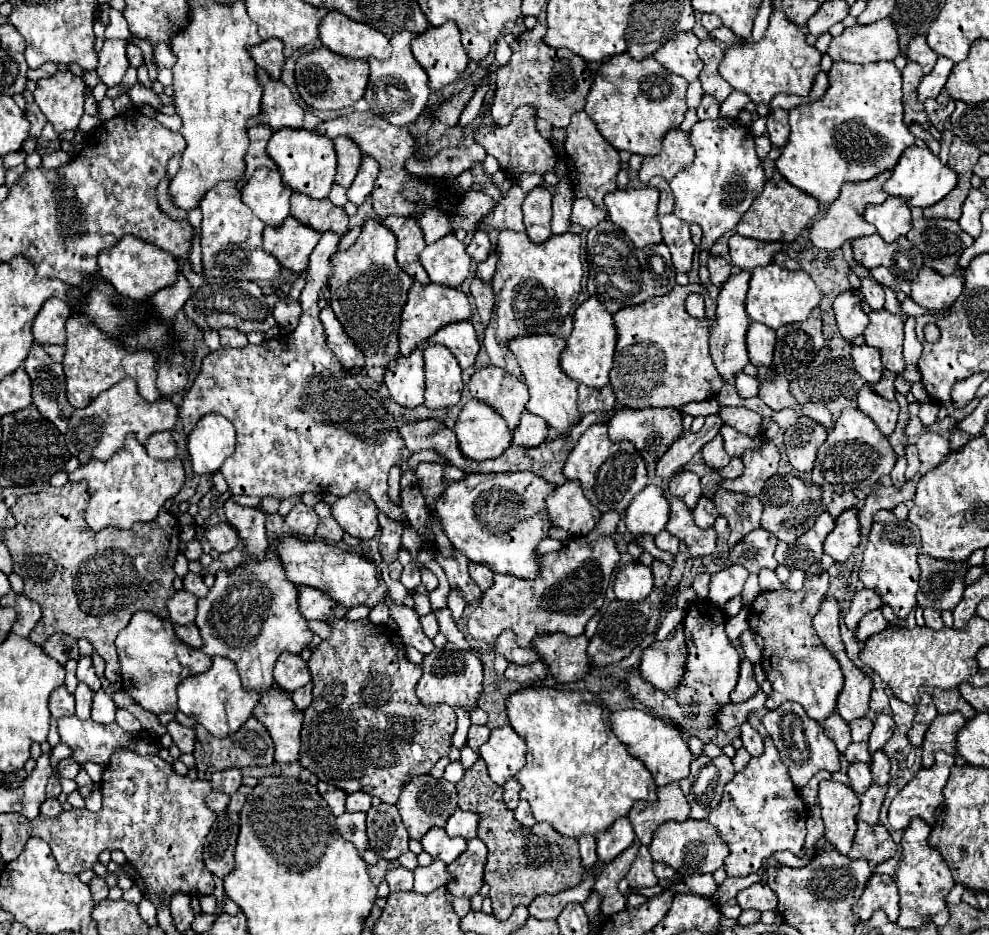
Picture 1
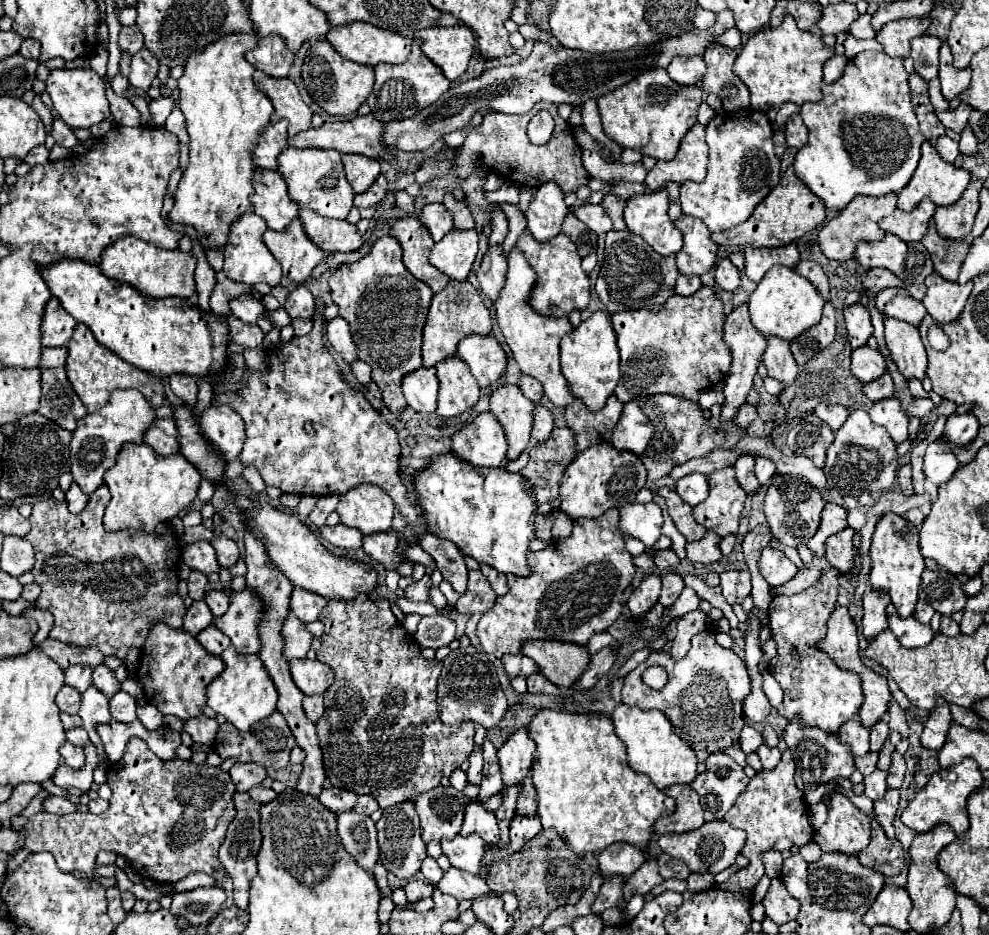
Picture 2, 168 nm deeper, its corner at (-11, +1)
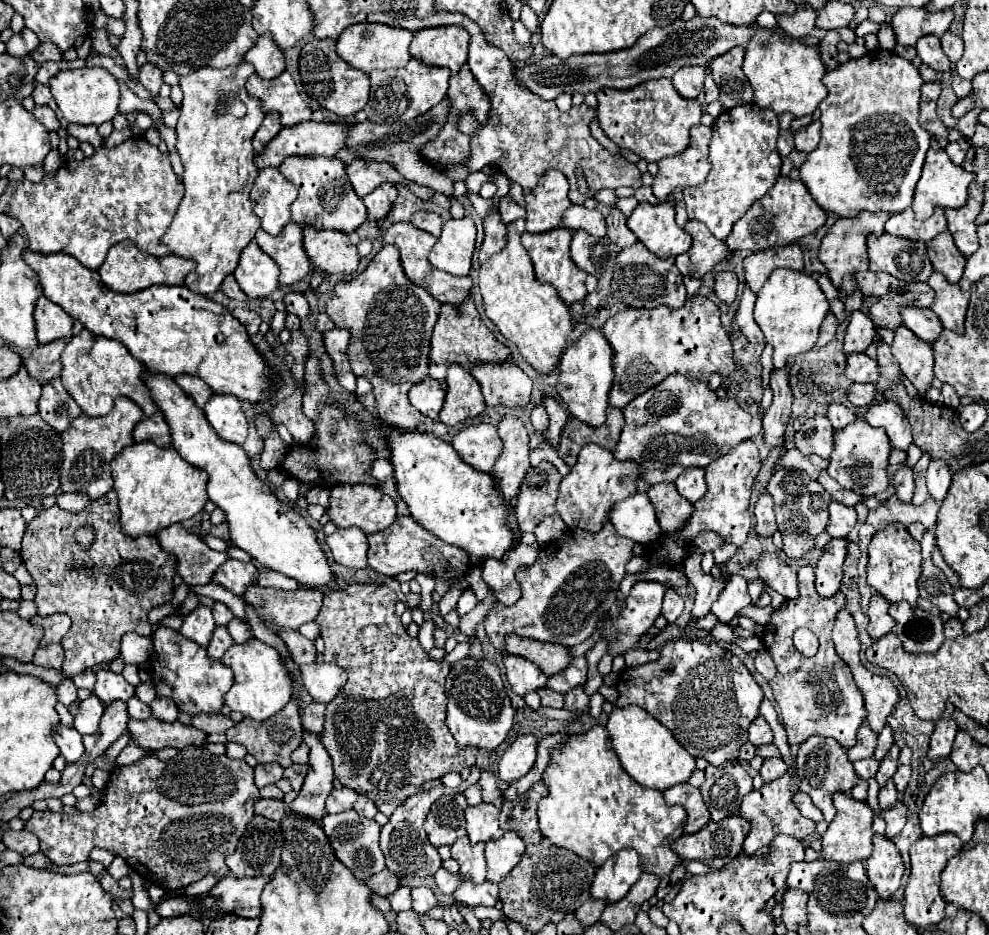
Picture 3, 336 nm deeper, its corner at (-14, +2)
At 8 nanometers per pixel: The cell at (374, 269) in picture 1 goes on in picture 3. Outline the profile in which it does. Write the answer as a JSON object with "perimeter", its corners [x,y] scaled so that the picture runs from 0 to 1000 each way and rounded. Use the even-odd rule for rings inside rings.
{"perimeter":[[[387,263],[379,272],[379,276],[373,280],[369,291],[365,291],[357,299],[343,302],[331,321],[331,332],[329,332],[331,338],[337,342],[341,351],[349,351],[355,355],[351,381],[353,381],[357,400],[369,402],[375,409],[377,424],[383,436],[383,447],[407,460],[418,460],[424,453],[426,443],[414,432],[412,419],[432,402],[434,366],[436,366],[436,355],[442,344],[444,332],[446,332],[446,325],[440,323],[440,319],[436,319],[432,310],[412,299],[403,280],[403,267],[399,267],[399,263]]]}

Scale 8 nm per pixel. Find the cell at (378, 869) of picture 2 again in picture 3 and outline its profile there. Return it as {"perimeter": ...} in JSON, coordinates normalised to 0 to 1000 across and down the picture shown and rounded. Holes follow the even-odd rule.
{"perimeter":[[[385,930],[385,933],[381,933],[379,937],[375,937],[373,941],[369,941],[369,945],[373,948],[373,950],[377,950],[381,956],[385,956],[385,958],[393,958],[395,954],[399,954],[401,952],[401,948],[403,948],[403,941],[401,941],[401,937],[395,933],[395,930]]]}

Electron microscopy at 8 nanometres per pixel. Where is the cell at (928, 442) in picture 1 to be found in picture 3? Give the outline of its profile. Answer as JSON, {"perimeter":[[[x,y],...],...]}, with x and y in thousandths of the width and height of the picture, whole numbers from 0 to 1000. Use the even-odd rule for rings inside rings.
{"perimeter":[[[943,494],[939,496],[939,503],[937,503],[937,522],[939,522],[939,528],[945,537],[953,537],[958,524],[960,524],[960,518],[962,518],[962,505],[958,501],[956,494]]]}

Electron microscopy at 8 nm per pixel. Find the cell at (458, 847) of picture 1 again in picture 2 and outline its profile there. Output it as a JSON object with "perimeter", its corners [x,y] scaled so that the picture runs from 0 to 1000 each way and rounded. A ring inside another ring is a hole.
{"perimeter":[[[461,893],[459,897],[451,897],[445,899],[449,914],[455,919],[455,923],[463,929],[469,929],[477,936],[483,936],[485,932],[485,923],[487,923],[487,914],[489,914],[489,906],[491,902],[483,895],[483,893]]]}

